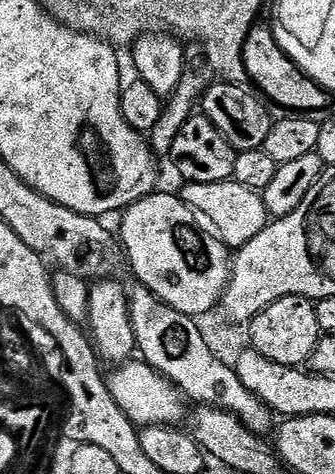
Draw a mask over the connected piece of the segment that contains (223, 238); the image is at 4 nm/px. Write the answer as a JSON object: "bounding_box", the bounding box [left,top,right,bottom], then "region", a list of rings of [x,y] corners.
{"bounding_box":[178,181,270,252],"region":[[[234,181],[215,182],[214,184],[198,184],[189,182],[181,185],[178,196],[194,212],[198,224],[210,236],[214,236],[229,251],[235,252],[240,247],[250,244],[258,232],[268,227],[270,215],[264,206],[264,199],[250,188],[242,188],[242,184]]]}

